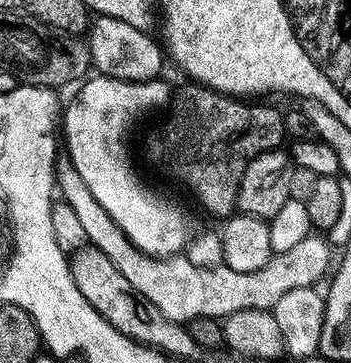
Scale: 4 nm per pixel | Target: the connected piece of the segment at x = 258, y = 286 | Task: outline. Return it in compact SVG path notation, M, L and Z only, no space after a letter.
M60 160L56 164L55 189L59 197L78 215L82 223L82 232L86 232L88 242L96 246L110 260L114 260L114 268L126 276L126 280L162 316L181 324L192 324L195 318L217 318L223 320L228 315L242 309L262 309L271 311L273 306L290 292L290 288L306 288L316 286L319 278L333 265L333 247L327 237L310 236L301 240L290 252L273 254L265 267L254 272L236 272L221 264L210 268L198 268L190 264L187 256L170 258L153 258L144 254L120 231L118 224L110 218L106 208L94 200L90 188L86 188L86 180L74 168L71 160Z

